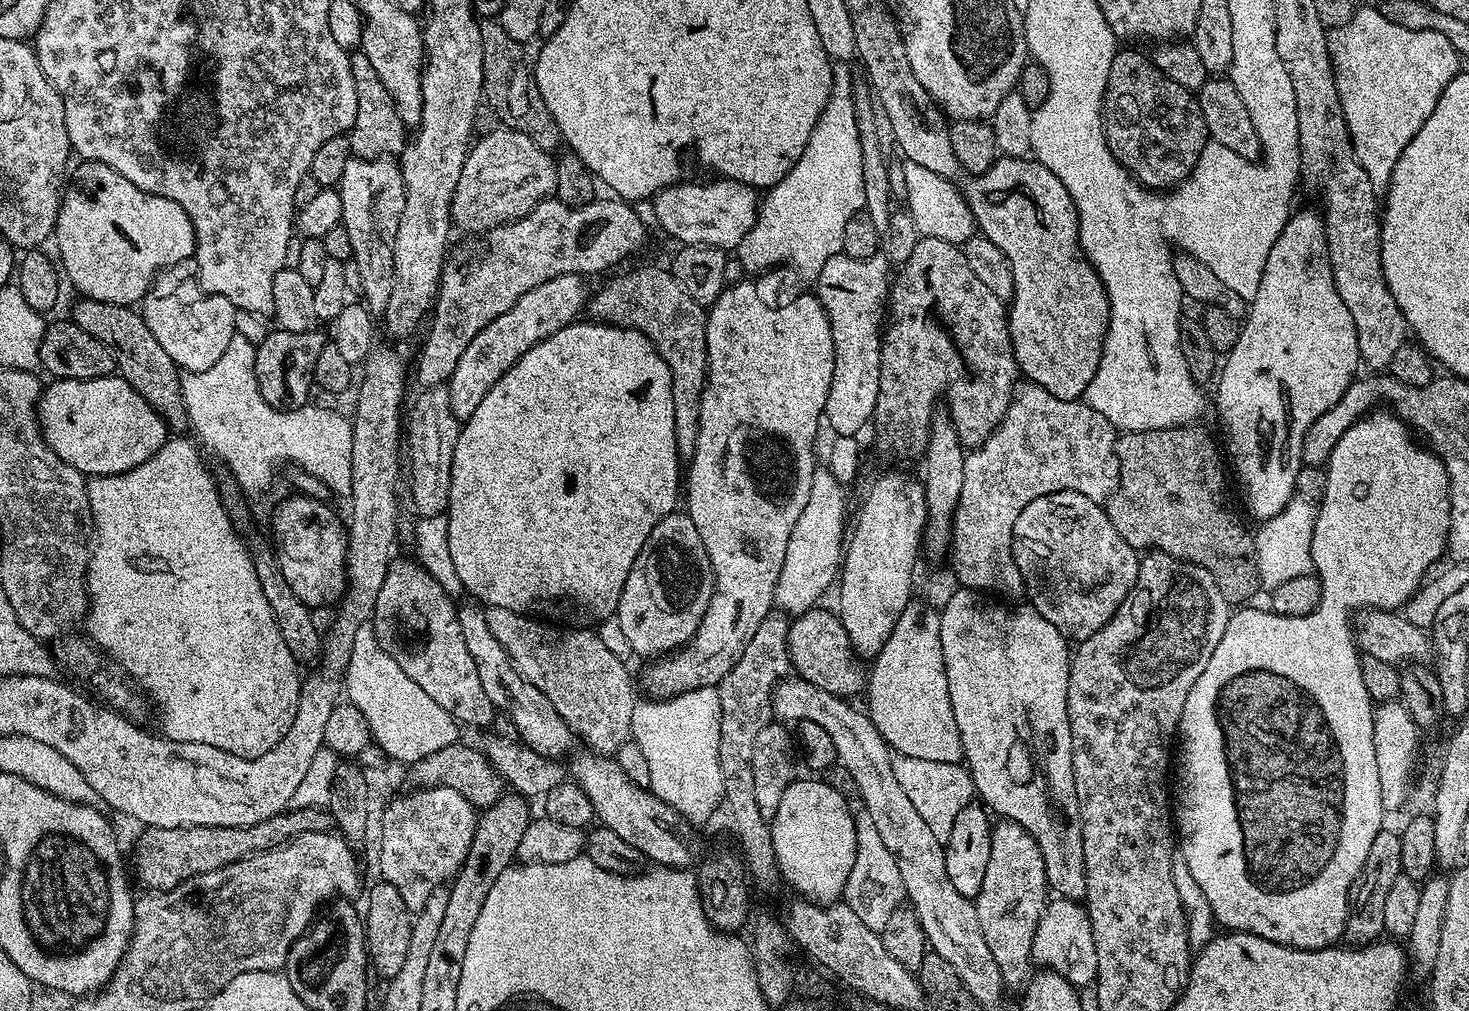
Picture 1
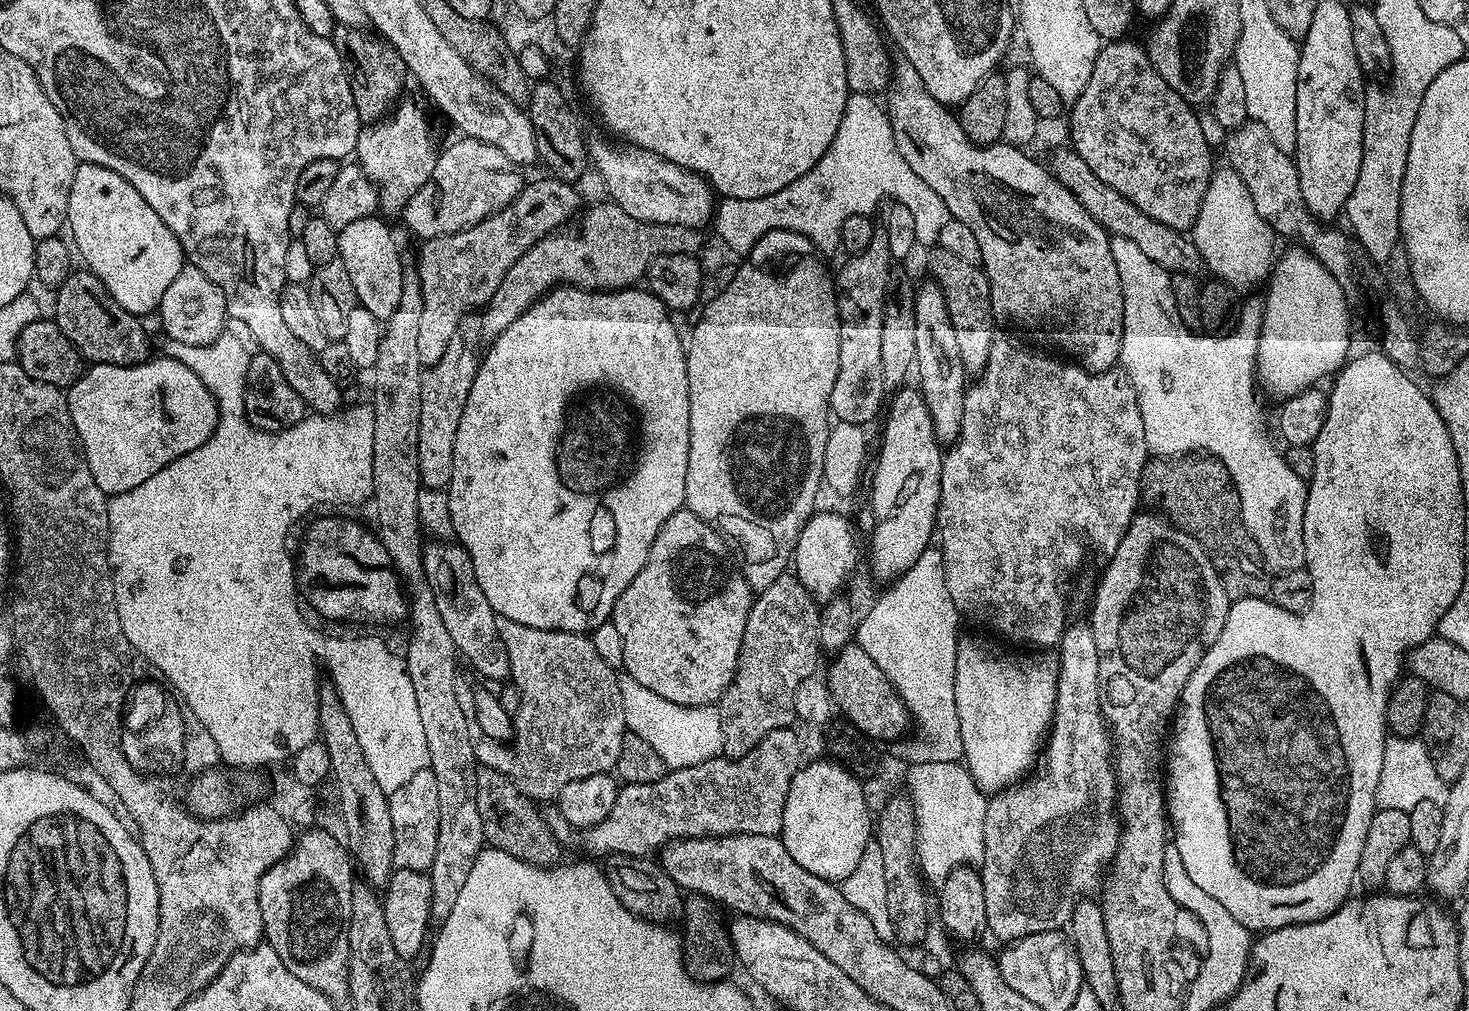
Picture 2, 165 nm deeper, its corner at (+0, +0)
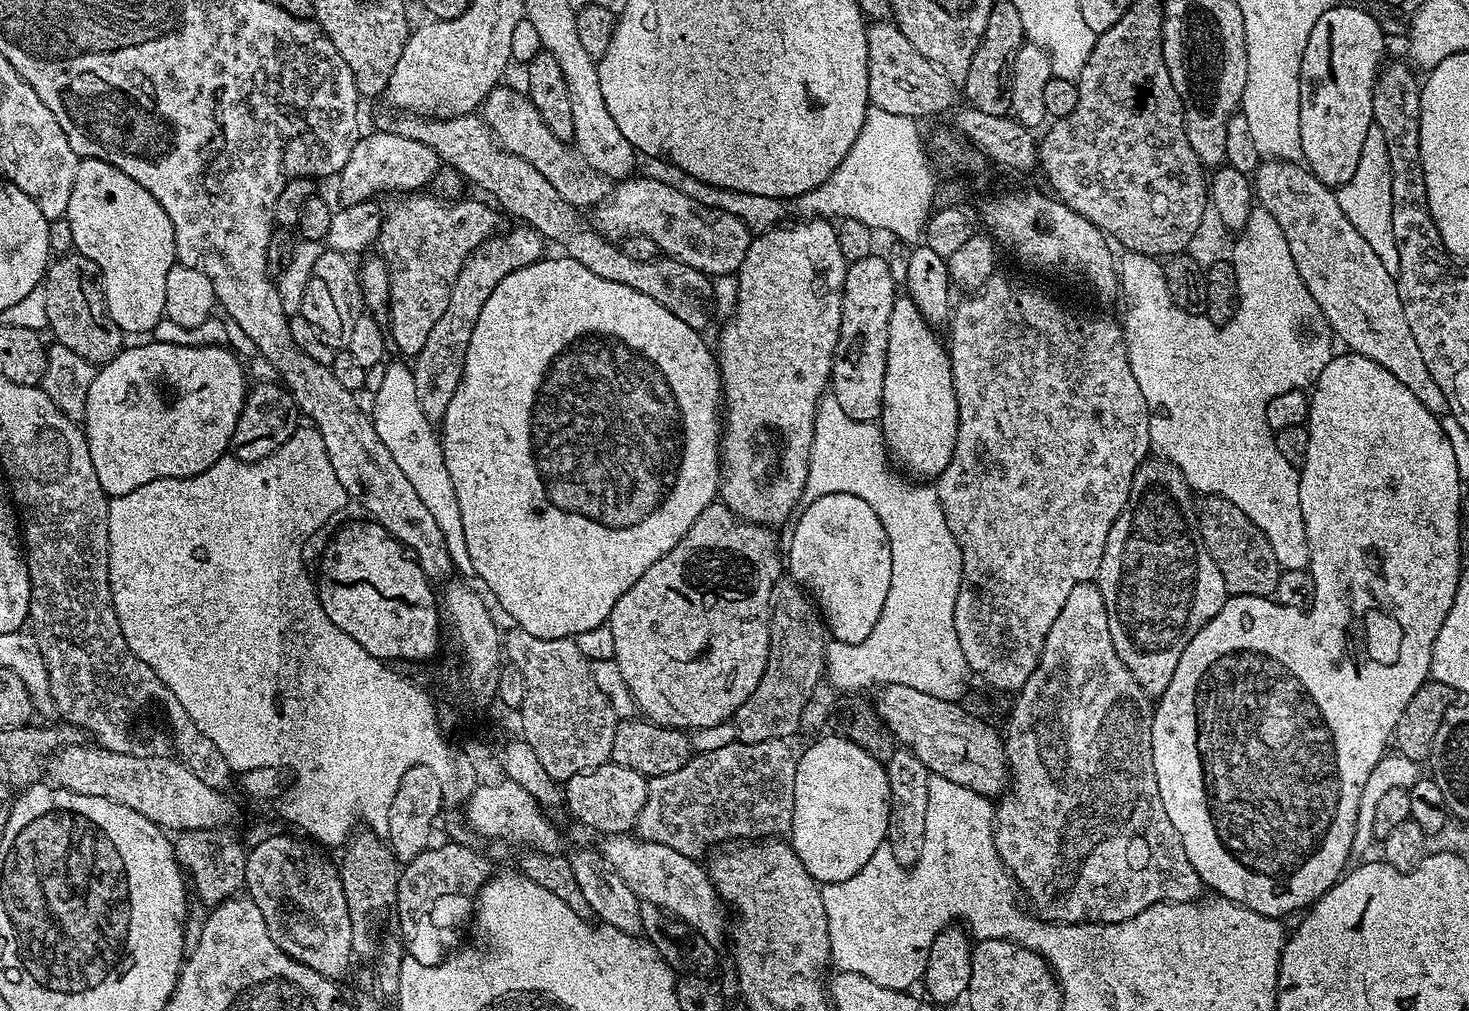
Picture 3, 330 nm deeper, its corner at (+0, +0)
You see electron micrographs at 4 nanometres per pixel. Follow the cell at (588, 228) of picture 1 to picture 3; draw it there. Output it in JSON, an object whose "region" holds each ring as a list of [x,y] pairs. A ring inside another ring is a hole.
{"region":[[[428,194],[401,195],[397,199],[400,201],[389,212],[387,209],[383,213],[378,237],[378,255],[390,274],[392,302],[388,306],[386,324],[390,329],[390,340],[394,348],[405,352],[408,356],[404,356],[408,358],[415,358],[422,350],[422,346],[426,346],[426,338],[430,334],[430,330],[434,330],[434,322],[438,322],[438,318],[442,318],[442,313],[446,310],[446,302],[450,302],[450,290],[454,290],[454,282],[458,278],[465,260],[476,249],[481,248],[485,242],[497,235],[496,223],[499,222],[501,216],[495,207],[492,209],[490,205],[483,204],[480,200],[460,198],[449,203],[447,199],[436,194],[424,195]]]}

